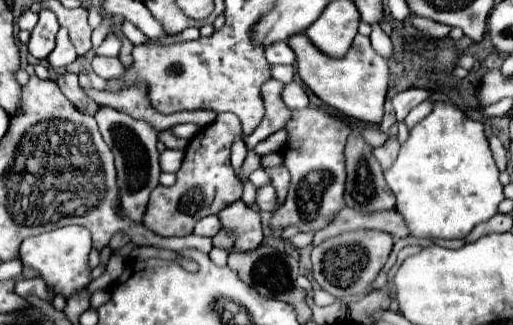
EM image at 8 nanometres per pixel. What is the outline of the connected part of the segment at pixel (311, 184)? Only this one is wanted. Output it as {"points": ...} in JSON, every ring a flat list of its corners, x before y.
{"points":[[316,108,294,110,286,128,290,132,290,138,282,154,286,158,284,166,292,174,292,182,286,202,274,212,270,224,272,228,286,228,290,224,296,224,302,232,316,232,324,228,344,206,344,144,350,128,344,118,330,116,324,110]]}

